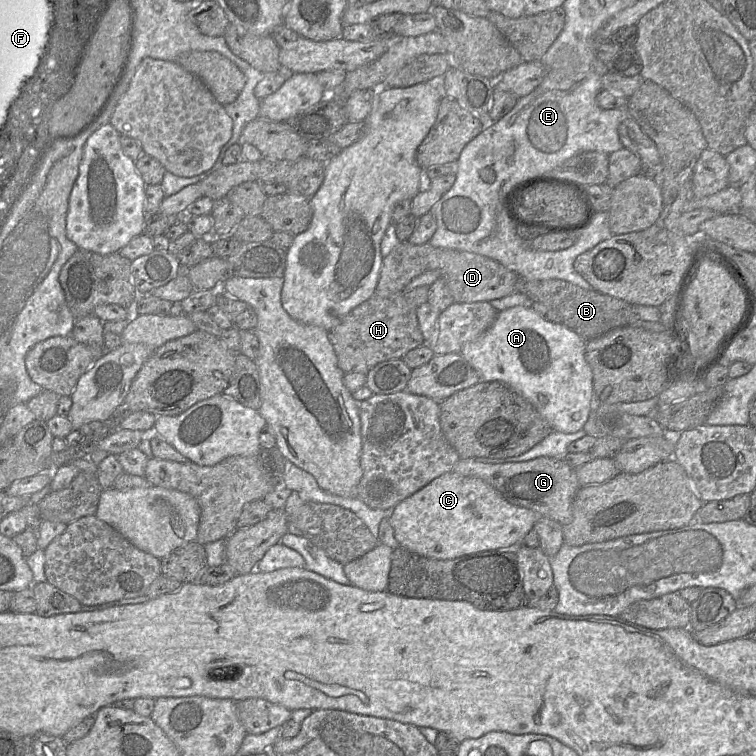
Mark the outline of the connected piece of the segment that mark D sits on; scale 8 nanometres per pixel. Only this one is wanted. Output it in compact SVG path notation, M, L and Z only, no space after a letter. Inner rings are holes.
M409 241L400 242L387 256L383 257L376 294L390 295L403 292L415 277L428 272L439 271L457 303L490 302L516 293L516 281L520 276L499 262L466 251L433 247L429 242L413 245Z

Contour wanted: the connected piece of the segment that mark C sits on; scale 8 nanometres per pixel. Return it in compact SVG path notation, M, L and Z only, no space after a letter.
M445 473L402 500L389 512L399 546L419 555L450 560L489 550L513 549L533 529L539 515L509 503L483 480Z

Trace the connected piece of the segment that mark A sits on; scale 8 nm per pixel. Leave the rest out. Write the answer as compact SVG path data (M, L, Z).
M514 306L506 310L499 311L493 324L474 341L467 342L463 345L460 353L469 365L478 373L481 381L492 382L498 381L504 383L519 393L523 398L529 401L538 412L550 423L552 431L573 433L581 430L587 422L591 409L593 409L593 375L591 368L585 358L586 340L577 333L569 329L563 323L553 323L545 320L537 314L531 307Z

